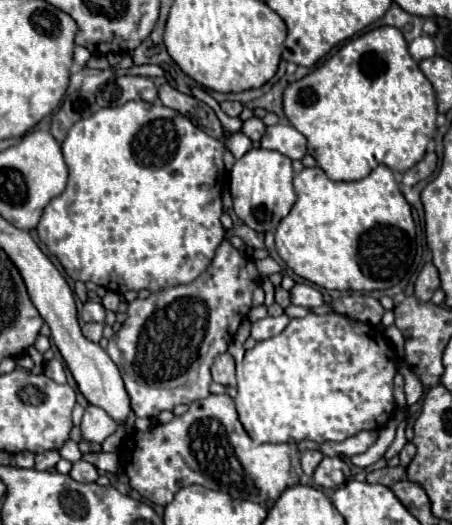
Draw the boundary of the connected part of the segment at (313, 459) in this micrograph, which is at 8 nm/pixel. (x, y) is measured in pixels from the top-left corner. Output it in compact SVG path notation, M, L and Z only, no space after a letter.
M304 451L302 453L302 471L304 471L304 475L308 475L308 477L312 477L312 473L314 473L314 469L318 467L318 463L322 461L322 453L320 451Z

